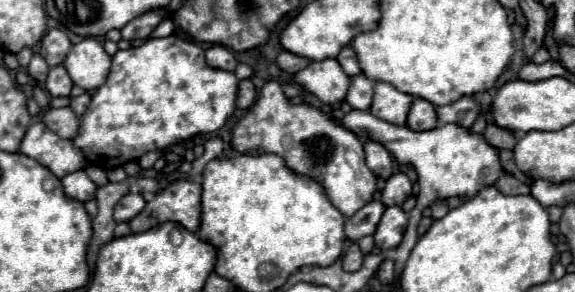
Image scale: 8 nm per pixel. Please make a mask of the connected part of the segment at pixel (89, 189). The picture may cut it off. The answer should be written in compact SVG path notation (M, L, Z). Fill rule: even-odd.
M78 170L78 172L64 176L62 184L64 184L64 192L80 202L92 200L96 196L96 190L98 190L98 186L88 178L88 174L84 170Z

